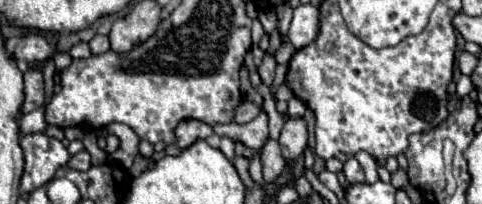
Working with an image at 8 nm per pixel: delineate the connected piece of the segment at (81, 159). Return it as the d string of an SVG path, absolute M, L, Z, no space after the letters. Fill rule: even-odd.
M81 150L79 154L71 156L67 166L69 166L69 168L73 168L73 170L83 170L83 172L85 172L85 170L89 168L89 154L87 154L87 150Z

